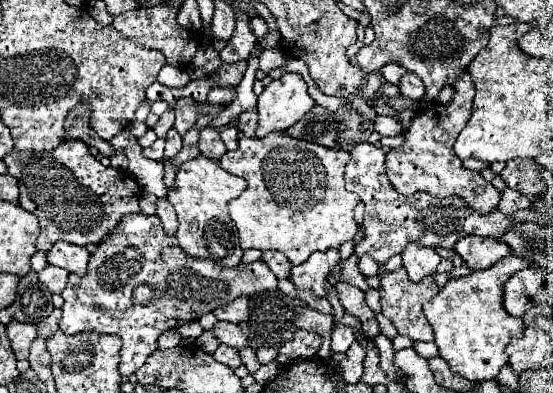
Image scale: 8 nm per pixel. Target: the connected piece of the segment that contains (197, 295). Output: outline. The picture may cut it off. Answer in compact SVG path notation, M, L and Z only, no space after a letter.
M134 213L122 217L116 229L106 237L106 241L98 243L98 249L90 255L88 271L84 277L70 275L68 285L62 291L64 305L62 305L62 319L60 331L74 335L78 331L96 331L96 333L116 333L122 337L122 363L120 373L130 377L136 369L146 361L150 353L158 349L156 341L160 333L168 329L176 329L186 321L196 321L204 313L210 313L214 307L234 301L240 295L256 295L266 289L276 289L278 279L272 275L270 267L264 261L254 263L240 263L236 267L222 267L214 265L206 259L194 259L186 255L178 245L176 239L166 235L158 215Z

